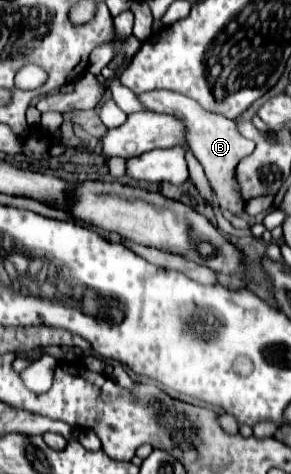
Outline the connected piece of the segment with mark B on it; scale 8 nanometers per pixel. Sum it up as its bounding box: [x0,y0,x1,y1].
[138,89,256,215]

